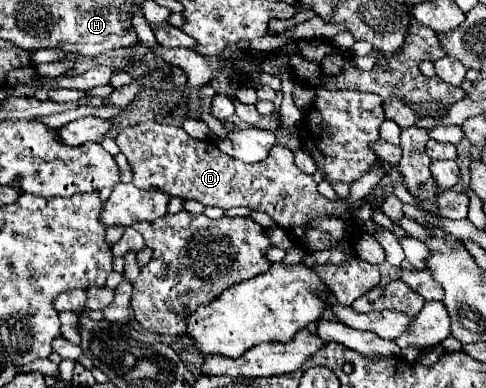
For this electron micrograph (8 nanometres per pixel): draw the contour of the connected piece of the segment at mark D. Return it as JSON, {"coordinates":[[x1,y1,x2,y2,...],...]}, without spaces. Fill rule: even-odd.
{"coordinates":[[145,121,137,127,123,129,115,137,115,143,133,169,133,185,145,191,157,189,171,197,195,199,203,205,213,205,219,209,249,207,263,211,275,221,277,227,289,231,297,245,309,253,339,245,349,247,353,241,353,213,365,201,347,203,345,199,331,201,323,197,313,177,295,165,293,153,285,145,275,143,267,159,249,165,221,153,213,141,197,141,181,127,157,121]]}

